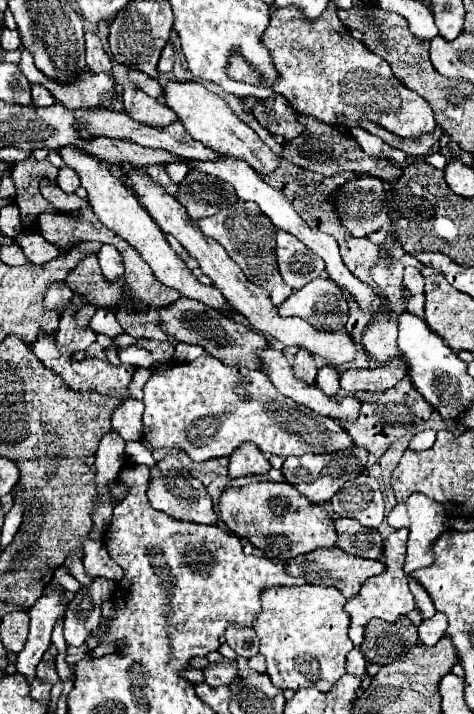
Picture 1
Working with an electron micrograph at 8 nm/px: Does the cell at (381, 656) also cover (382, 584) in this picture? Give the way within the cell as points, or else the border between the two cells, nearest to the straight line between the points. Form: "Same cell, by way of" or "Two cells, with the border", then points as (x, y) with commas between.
Two cells, with the border (361, 648), (365, 642), (366, 626), (373, 619), (377, 618), (383, 621), (396, 622), (400, 616), (406, 615)

